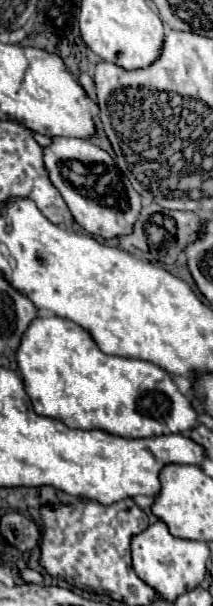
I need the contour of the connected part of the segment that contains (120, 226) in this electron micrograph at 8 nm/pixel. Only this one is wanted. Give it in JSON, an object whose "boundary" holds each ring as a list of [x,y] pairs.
{"boundary":[[[53,137],[53,143],[43,151],[45,151],[45,167],[49,171],[51,183],[59,189],[73,219],[89,235],[101,239],[115,239],[133,233],[133,225],[141,213],[141,195],[133,189],[133,185],[129,185],[129,179],[115,167],[115,161],[109,157],[109,153],[93,145],[89,139],[75,139],[75,137]]]}

